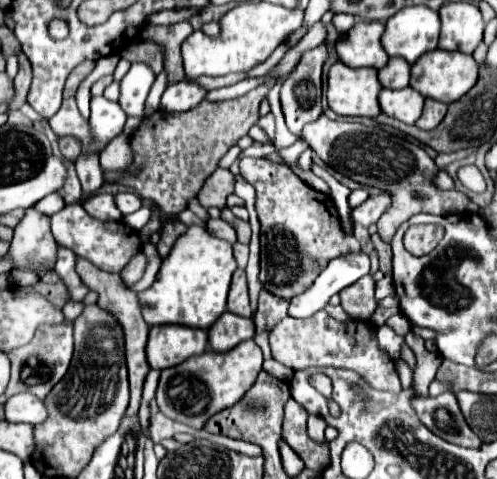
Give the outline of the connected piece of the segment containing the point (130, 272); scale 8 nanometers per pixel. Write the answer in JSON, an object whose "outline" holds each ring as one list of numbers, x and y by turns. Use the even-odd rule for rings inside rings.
{"outline":[[139,252,139,254,133,256,131,262,125,266,125,270,121,272,121,278,123,278,125,284,129,286,129,284,137,282,137,280,143,276,145,268,147,268,147,256,145,256,145,252]]}

